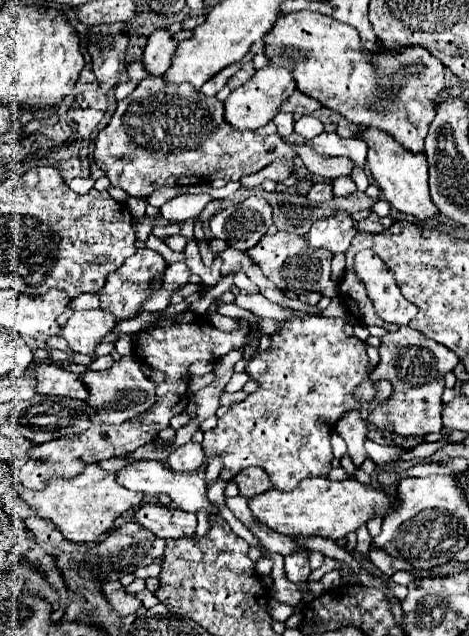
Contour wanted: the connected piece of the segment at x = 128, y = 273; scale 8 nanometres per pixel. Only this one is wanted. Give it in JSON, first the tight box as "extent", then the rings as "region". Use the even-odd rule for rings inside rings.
{"extent":[98,249,166,320],"region":[[[138,249],[132,257],[128,257],[124,261],[124,265],[110,273],[110,277],[106,277],[106,285],[104,289],[98,291],[100,297],[100,309],[110,311],[118,320],[130,319],[140,312],[141,304],[146,300],[146,289],[152,285],[154,279],[158,279],[162,273],[166,271],[166,261],[162,259],[160,253],[154,253],[150,249]]]}

